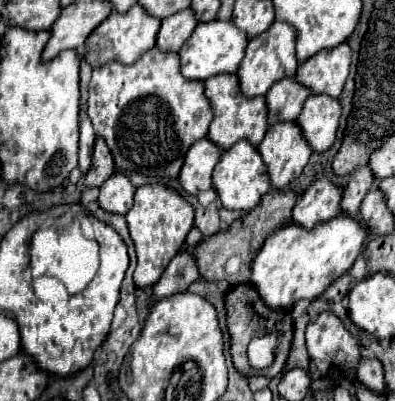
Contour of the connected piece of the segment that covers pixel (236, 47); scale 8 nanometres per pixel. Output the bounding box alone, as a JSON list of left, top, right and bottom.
[180,20,248,80]

